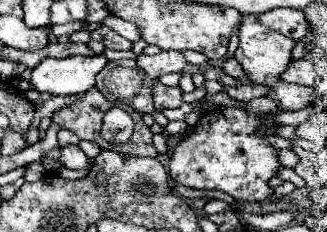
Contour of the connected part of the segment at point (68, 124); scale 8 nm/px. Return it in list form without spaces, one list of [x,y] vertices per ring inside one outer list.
[[[90,88],[80,100],[76,100],[72,106],[60,108],[54,112],[52,120],[70,132],[74,132],[80,140],[90,140],[100,144],[104,150],[114,148],[116,144],[108,144],[100,138],[100,126],[106,110],[116,106],[116,102],[108,102],[102,92],[96,88]]]

